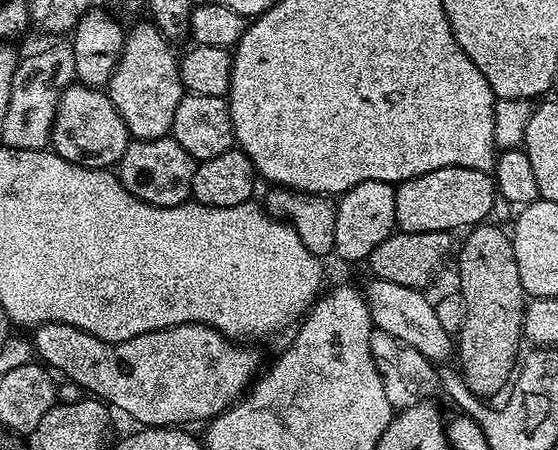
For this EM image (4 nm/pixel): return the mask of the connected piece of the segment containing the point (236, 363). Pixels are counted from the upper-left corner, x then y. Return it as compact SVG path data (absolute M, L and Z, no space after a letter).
M42 323L35 331L36 336L31 336L30 342L39 362L57 372L60 370L64 379L82 385L85 393L91 393L116 411L125 411L130 418L140 422L137 424L144 427L175 427L188 425L191 419L215 419L247 392L261 366L259 357L248 348L251 346L230 340L221 331L201 323L187 323L161 331L142 333L121 343L107 343L65 323Z

